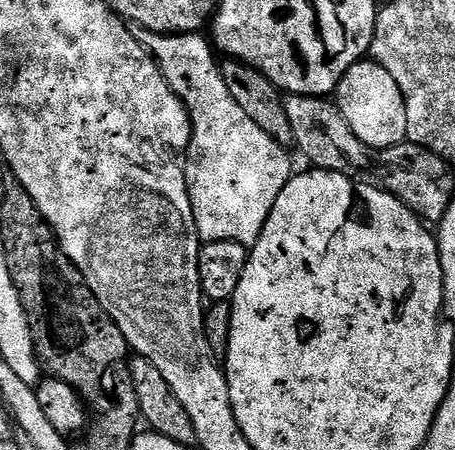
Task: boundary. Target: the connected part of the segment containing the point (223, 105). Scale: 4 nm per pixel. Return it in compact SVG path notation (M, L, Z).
M135 30L135 38L154 56L155 62L161 68L161 72L169 84L169 88L173 88L173 92L185 104L187 115L191 118L191 142L187 145L187 152L183 159L183 171L185 172L185 180L187 181L187 191L193 204L193 220L197 224L197 232L199 233L200 239L203 242L233 240L234 242L240 242L242 246L250 248L254 246L255 241L261 236L261 232L269 220L269 212L273 212L273 204L277 204L277 196L281 196L281 188L285 188L285 184L291 179L293 173L291 158L287 155L288 151L285 147L277 140L273 140L269 136L269 132L261 132L261 128L257 128L257 124L253 124L253 120L249 120L249 116L245 116L241 104L237 104L237 100L233 100L233 96L229 96L229 88L225 88L225 80L219 71L220 63L218 61L215 62L216 55L214 53L211 53L212 55L199 54L199 37L200 35L198 33L154 34L148 30Z

